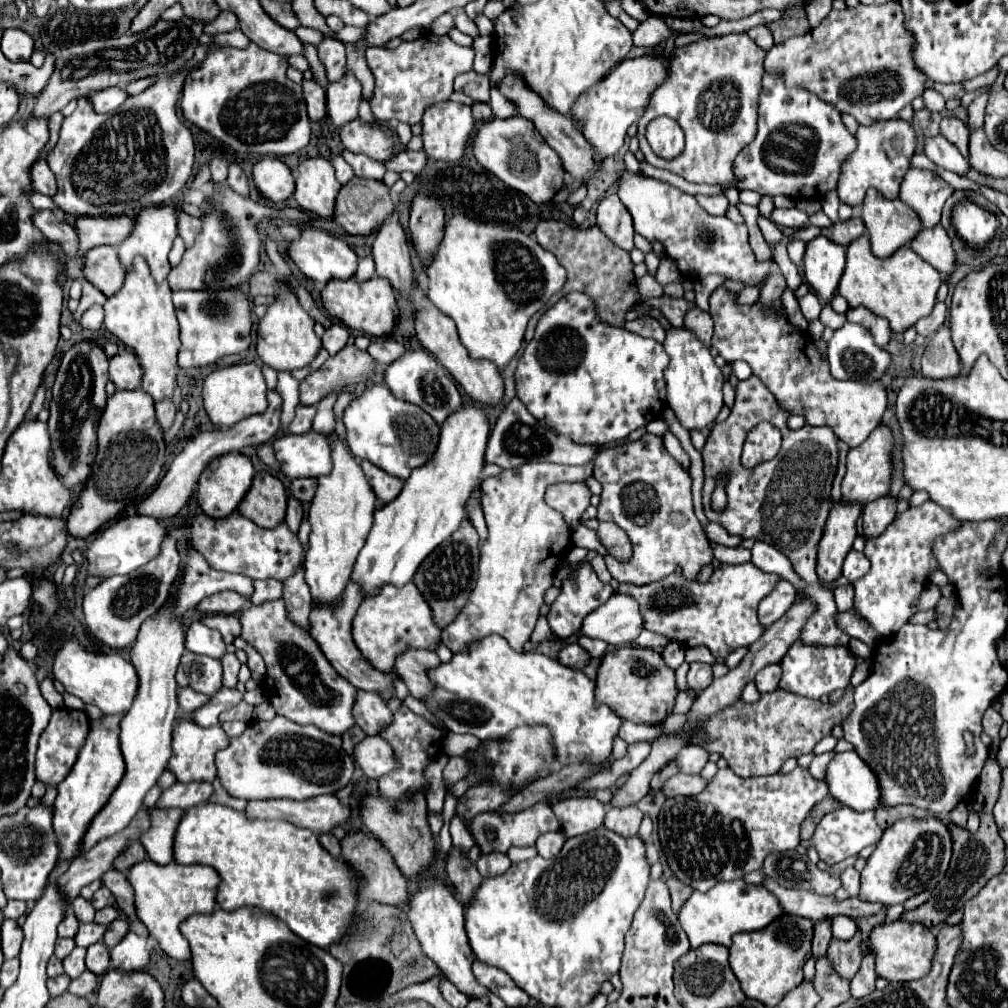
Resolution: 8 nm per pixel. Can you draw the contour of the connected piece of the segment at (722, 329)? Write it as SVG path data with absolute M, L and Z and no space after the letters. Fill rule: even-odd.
M717 288L711 294L709 306L711 306L709 312L711 312L713 324L715 324L715 332L713 332L715 350L727 362L745 360L751 366L753 374L759 376L761 382L775 394L775 398L781 402L781 406L785 406L793 414L805 414L807 424L811 424L811 426L829 426L849 448L859 446L863 440L867 440L867 436L873 432L873 428L879 426L883 412L887 408L887 392L881 382L861 384L861 382L853 382L853 380L833 378L829 372L829 364L821 360L821 356L815 350L815 340L807 332L797 330L785 318L773 316L773 314L763 314L761 308L755 304L737 306L735 296L725 292L723 288Z

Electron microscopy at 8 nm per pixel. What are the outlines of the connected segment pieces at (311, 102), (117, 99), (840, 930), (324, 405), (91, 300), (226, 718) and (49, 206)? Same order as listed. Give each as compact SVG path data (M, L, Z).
M303 80L303 96L307 102L307 110L309 110L309 118L313 122L325 122L327 114L325 114L325 88L321 88L315 82L305 82Z
M109 88L91 94L91 102L97 112L117 112L127 98L129 94L125 92L125 88Z
M837 916L831 922L831 930L833 930L833 938L845 940L845 938L853 938L853 934L857 932L857 926L855 926L855 922L851 918Z
M335 394L325 396L319 404L317 404L317 416L313 420L313 430L315 432L333 432L335 430L335 416L333 416L333 404L335 404Z
M79 276L81 284L83 284L83 296L81 296L81 304L79 304L79 312L85 312L89 306L93 304L105 304L107 302L107 296L101 294L91 282L87 282L83 276Z
M241 702L239 706L227 710L225 714L221 714L219 722L231 722L231 720L243 720L243 722L249 722L251 720L251 712L253 712L253 706L249 706L247 702Z
M35 192L35 194L31 194L31 204L35 206L35 210L51 210L51 212L59 212L55 206L53 206L53 200L49 198L49 196L43 196L43 194L39 192Z

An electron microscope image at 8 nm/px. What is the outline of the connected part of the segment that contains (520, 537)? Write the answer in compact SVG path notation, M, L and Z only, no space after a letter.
M531 462L483 480L481 506L487 522L487 538L481 540L477 584L459 616L441 636L441 642L451 652L463 654L469 650L469 644L483 638L483 634L499 634L515 652L523 652L523 644L531 638L539 610L545 602L545 592L553 586L555 568L549 568L545 560L555 556L557 562L563 562L563 550L569 550L571 546L569 538L553 548L551 540L557 540L559 532L571 530L571 526L565 522L561 512L545 504L543 492L555 482L585 481L591 476L591 470L593 464L565 466L553 462Z

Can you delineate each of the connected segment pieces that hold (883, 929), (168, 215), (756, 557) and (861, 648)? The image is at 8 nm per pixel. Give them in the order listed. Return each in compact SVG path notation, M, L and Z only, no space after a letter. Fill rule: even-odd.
M903 920L883 922L871 930L869 950L873 950L877 958L875 970L879 978L885 978L889 982L919 980L931 968L931 958L935 954L935 936L931 930L927 932L927 928L917 922L903 922ZM927 934L929 934L929 942L927 942Z
M151 206L151 208L145 208L135 220L137 220L137 224L135 224L131 236L117 248L119 260L121 260L123 268L129 270L129 266L133 266L133 258L141 256L141 258L145 258L155 282L163 282L171 270L171 266L167 262L167 254L177 236L177 216L171 206Z
M757 542L751 552L753 552L751 562L757 568L761 568L763 572L775 572L775 574L783 576L795 587L798 595L802 594L806 583L793 570L793 566L791 566L789 558L785 558L785 554L781 554L777 548L769 546L767 542Z
M851 638L849 648L851 648L851 652L853 652L857 658L869 658L869 656L871 656L871 648L869 648L865 642L857 640L857 638Z

